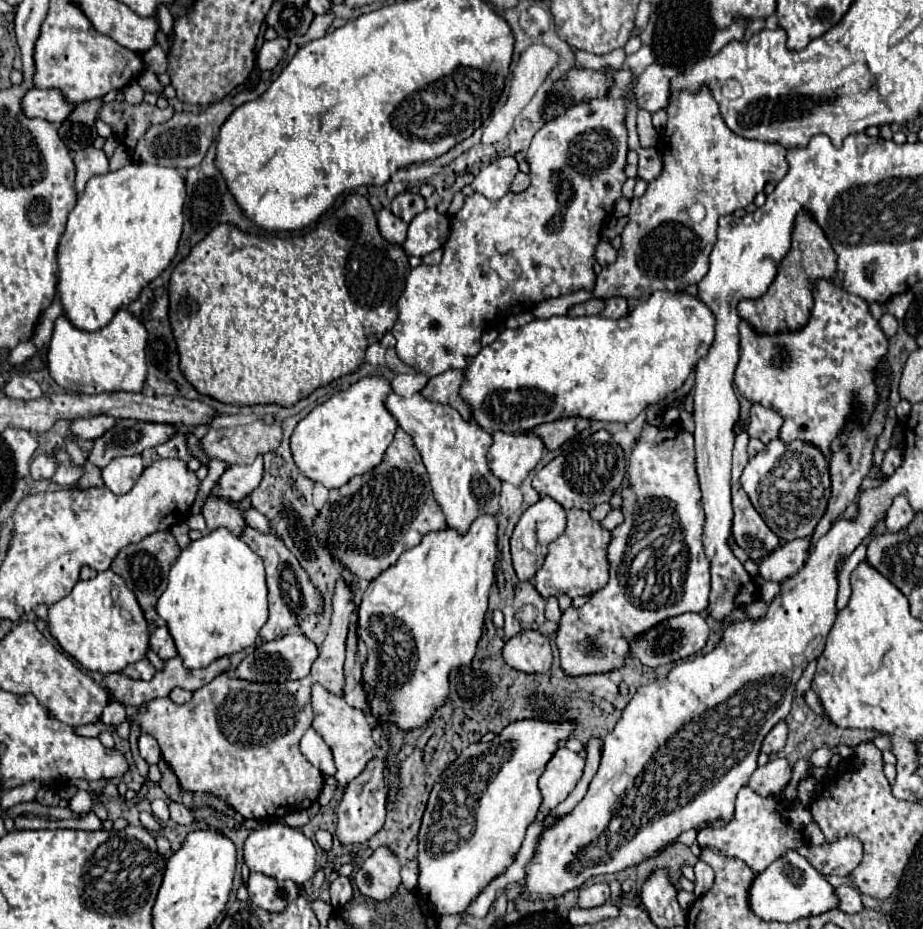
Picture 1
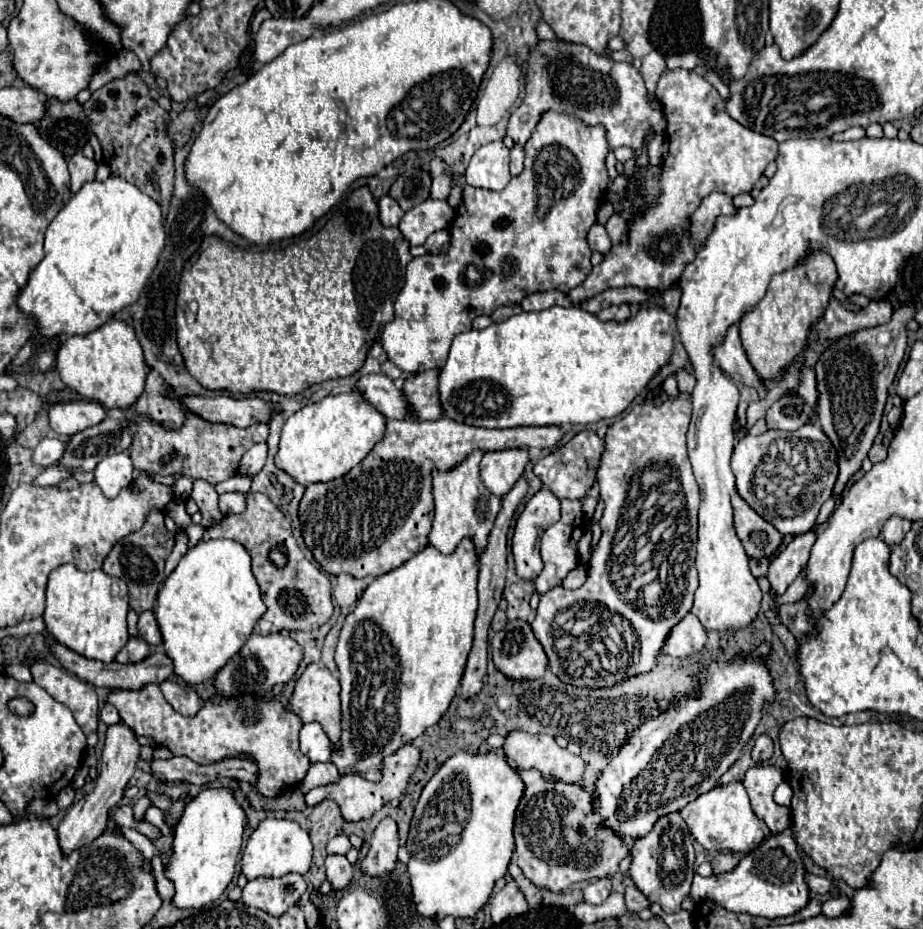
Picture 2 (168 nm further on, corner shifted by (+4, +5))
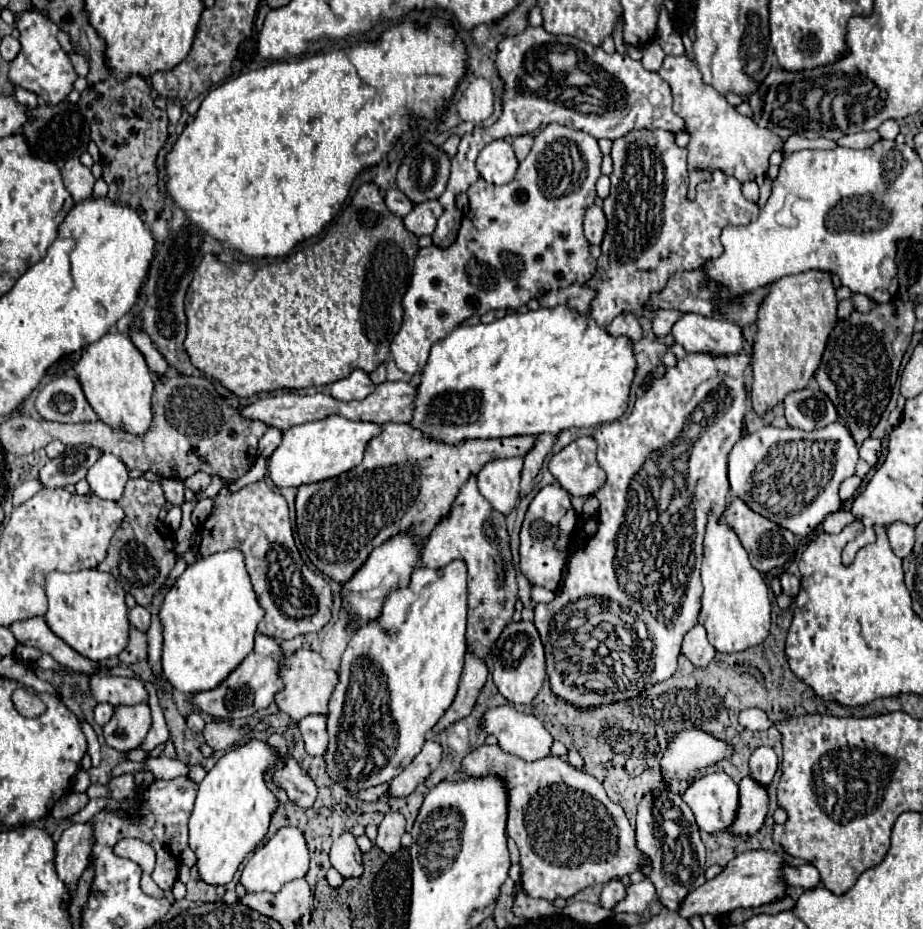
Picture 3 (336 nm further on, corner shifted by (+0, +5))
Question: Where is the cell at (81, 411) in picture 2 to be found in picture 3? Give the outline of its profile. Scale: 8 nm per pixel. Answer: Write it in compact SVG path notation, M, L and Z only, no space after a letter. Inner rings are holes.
M66 375L52 379L40 389L36 397L36 411L46 421L58 421L58 423L98 421L76 377L66 377Z

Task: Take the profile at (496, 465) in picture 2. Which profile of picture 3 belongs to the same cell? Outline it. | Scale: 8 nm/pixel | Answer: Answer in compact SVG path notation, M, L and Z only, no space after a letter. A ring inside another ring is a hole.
M510 457L490 461L478 473L478 489L482 497L502 515L508 515L518 503L520 471L522 457Z

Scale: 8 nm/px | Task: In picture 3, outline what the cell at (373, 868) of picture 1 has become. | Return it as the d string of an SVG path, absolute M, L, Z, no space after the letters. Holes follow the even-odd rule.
M386 813L378 827L376 845L386 853L396 853L400 849L400 837L406 831L406 819L402 813Z

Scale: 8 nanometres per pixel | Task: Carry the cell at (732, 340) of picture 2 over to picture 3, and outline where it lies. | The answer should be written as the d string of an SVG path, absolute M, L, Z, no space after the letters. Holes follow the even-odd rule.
M684 313L672 327L672 337L688 353L714 353L734 355L742 351L744 335L736 323Z

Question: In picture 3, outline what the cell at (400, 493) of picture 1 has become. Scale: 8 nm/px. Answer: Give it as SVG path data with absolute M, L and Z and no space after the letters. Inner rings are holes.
M384 423L380 425L380 435L376 435L366 451L360 465L354 469L320 481L300 485L296 493L296 529L298 539L304 545L308 559L322 571L326 577L338 583L346 583L358 567L368 559L372 549L382 545L388 537L414 531L420 537L428 537L428 533L436 527L436 523L450 511L452 501L456 499L460 487L468 481L468 477L476 475L488 461L506 459L506 457L524 457L532 447L536 437L506 437L506 439L472 439L464 441L456 447L446 443L436 443L424 439L422 431L412 429L408 423Z

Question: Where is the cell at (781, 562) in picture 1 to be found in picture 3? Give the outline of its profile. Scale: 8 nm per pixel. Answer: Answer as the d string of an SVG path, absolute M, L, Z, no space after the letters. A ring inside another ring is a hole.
M780 575L780 583L784 593L788 593L790 597L796 597L801 589L799 578L794 575Z

